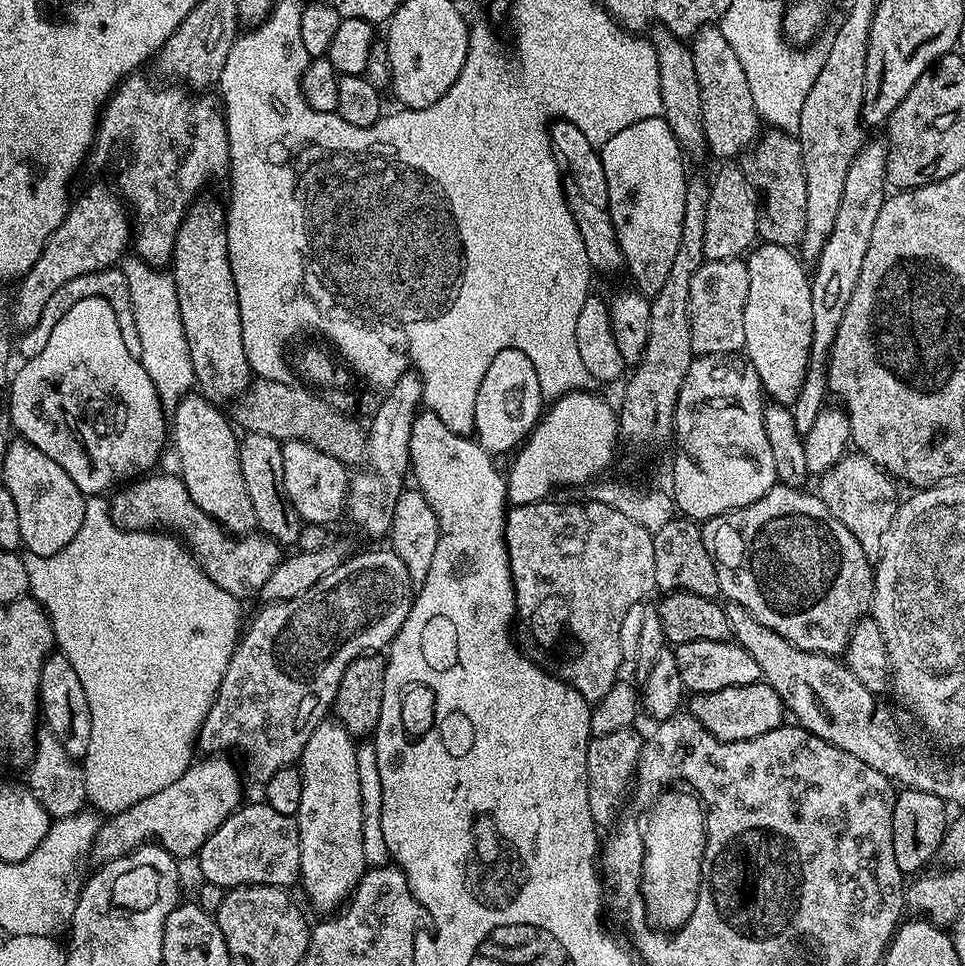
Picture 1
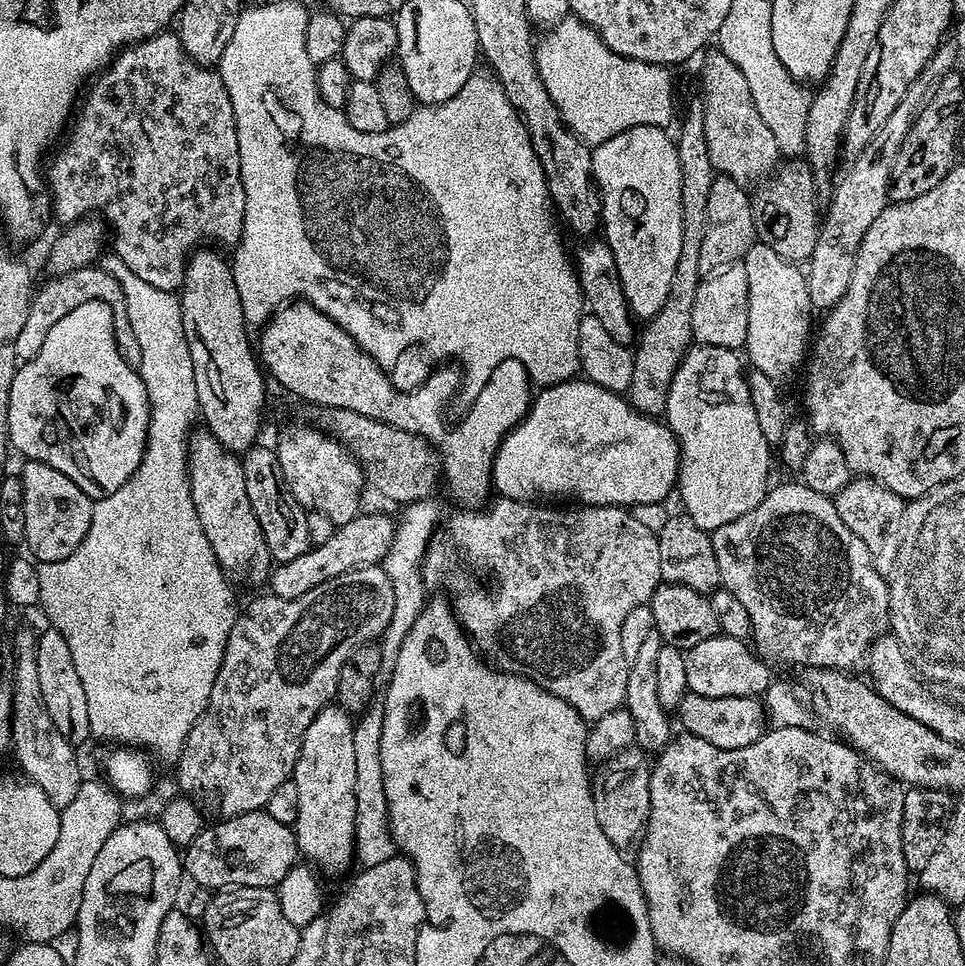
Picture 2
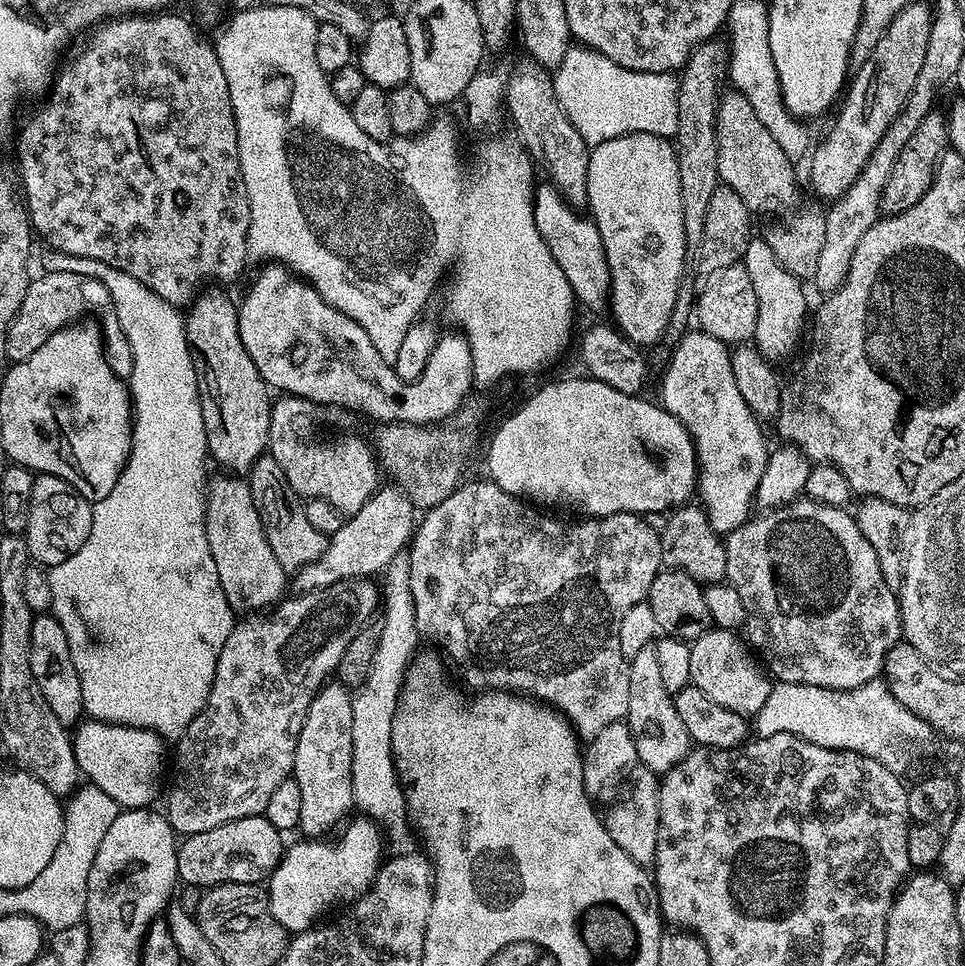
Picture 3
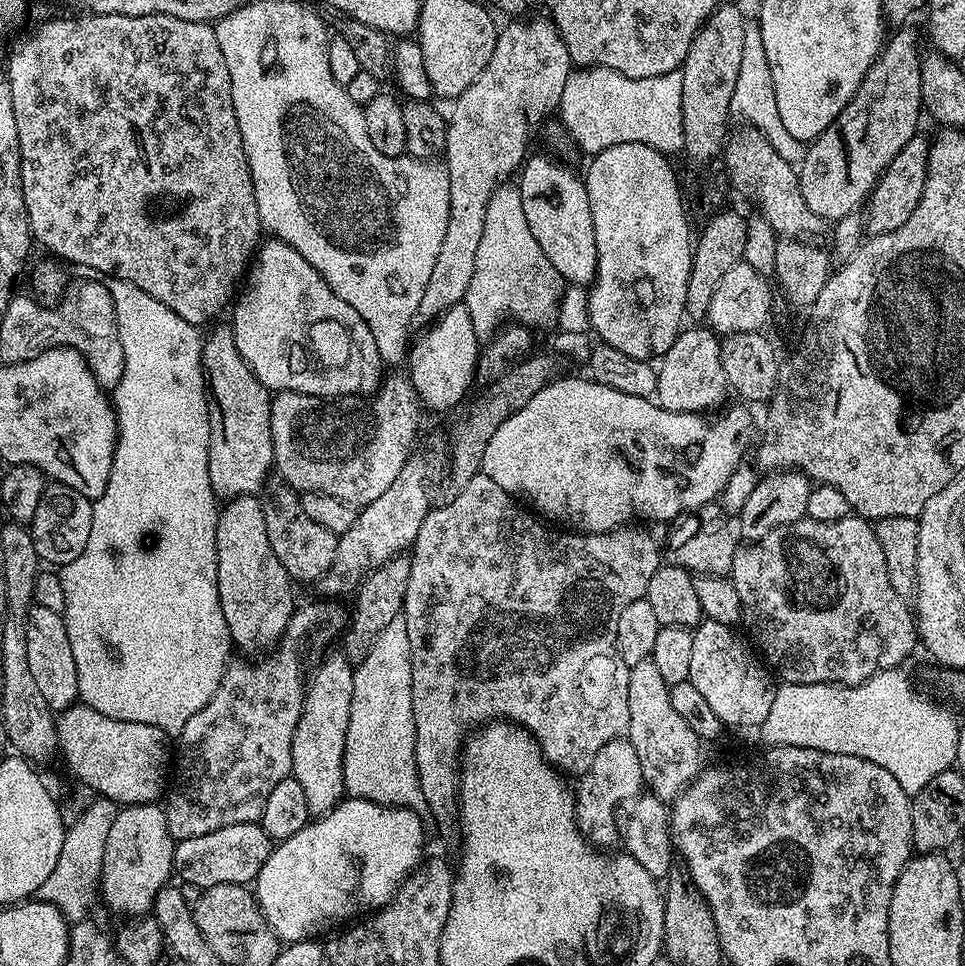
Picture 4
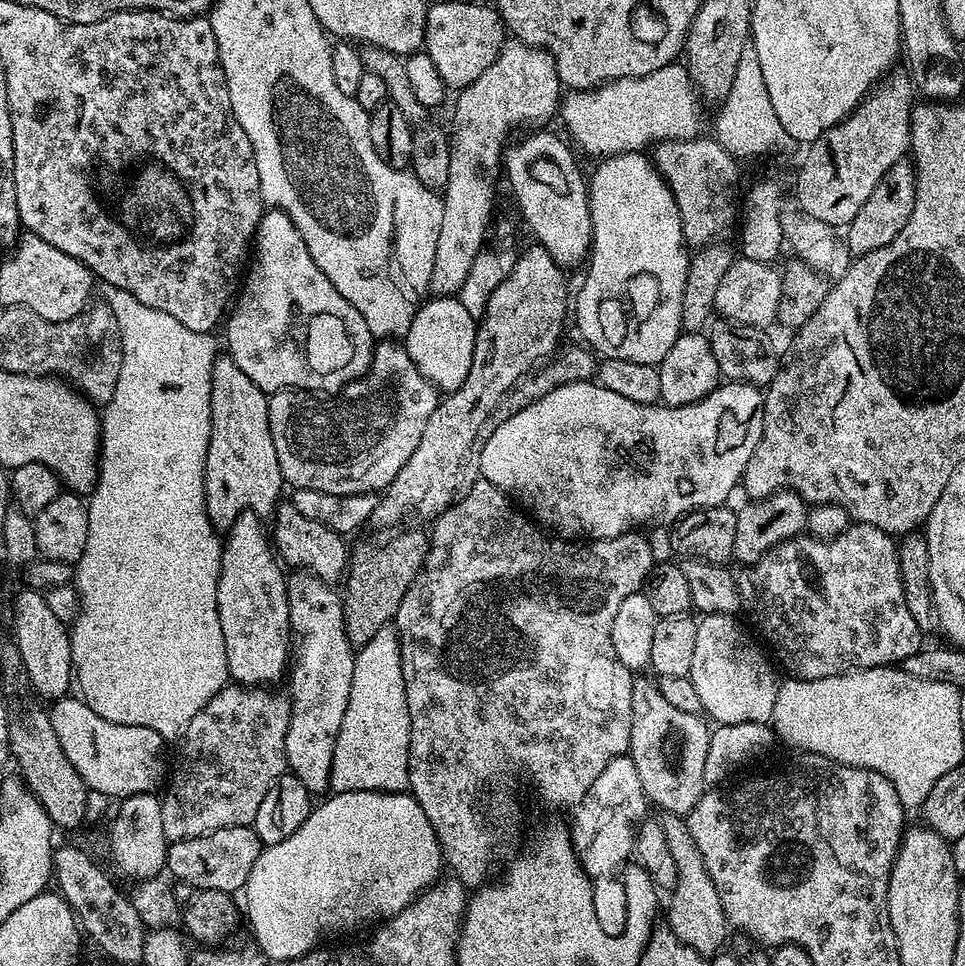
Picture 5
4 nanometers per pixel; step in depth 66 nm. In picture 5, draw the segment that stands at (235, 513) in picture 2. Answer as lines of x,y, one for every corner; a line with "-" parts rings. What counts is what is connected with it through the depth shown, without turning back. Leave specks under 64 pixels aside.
247,511
238,514
236,521
226,529
226,535
223,537
220,550
220,577
216,583
216,597
218,598
218,622
222,622
222,638
226,642
226,666
228,667
229,677
231,677
235,683
245,686
275,685
275,680
278,679
283,672
285,675
286,669
290,664
290,644
288,648
288,636
290,637
292,623
290,622
290,606
288,605
288,581
286,579
285,569
282,567
281,561
274,551
269,529
266,527
265,521
256,512

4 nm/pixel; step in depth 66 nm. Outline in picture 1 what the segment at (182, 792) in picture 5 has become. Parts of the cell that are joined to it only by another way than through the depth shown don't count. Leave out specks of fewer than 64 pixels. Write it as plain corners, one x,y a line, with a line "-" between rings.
387,547
384,548
376,548
373,552
360,552
357,556
349,555
334,570
330,570
330,574
326,574
321,580
314,582
314,586
310,586
310,590
306,590
306,594
302,594
298,598
277,600
260,606
264,608
258,609
256,617
249,624
247,621
246,627
241,631
240,638
236,642
236,649
230,658
230,666
226,666
226,674
218,686
218,694
202,722
198,737
199,751
204,751
202,752
204,754
224,754
229,751
227,748
240,748
241,754
244,755
243,771
246,773
247,779
249,776
254,783
260,784
259,786
267,785
268,780
274,778
274,774
278,774
278,770
293,767
299,761
302,750
306,750
306,742
310,742
310,734
314,734
316,727
325,723
327,716
324,715
327,712
329,715
333,711
338,686
342,682
342,674
346,674
346,666
350,666
350,662
354,662
354,658
387,649
398,634
402,622
406,622
406,614
410,614
412,609
414,585
406,570
406,562
402,562
402,558
398,558
396,552

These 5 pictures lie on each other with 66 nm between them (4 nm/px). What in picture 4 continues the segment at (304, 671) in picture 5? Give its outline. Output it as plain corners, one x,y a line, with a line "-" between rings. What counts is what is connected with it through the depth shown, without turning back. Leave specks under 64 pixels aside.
328,654
311,669
304,690
304,705
298,718
298,726
292,739
292,775
291,779
302,785
306,792
306,806
313,817
324,816
345,799
342,758
346,748
346,726
350,726
350,698
354,694
354,668
342,654

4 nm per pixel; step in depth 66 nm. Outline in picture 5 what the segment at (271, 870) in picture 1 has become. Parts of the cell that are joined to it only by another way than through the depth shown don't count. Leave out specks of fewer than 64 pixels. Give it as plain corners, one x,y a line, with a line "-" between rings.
234,826
214,830
214,834
206,834
202,838
171,841
166,868
173,881
188,882
197,890
222,890
236,894
250,878
250,870
254,870
254,862
258,862
261,851
255,827

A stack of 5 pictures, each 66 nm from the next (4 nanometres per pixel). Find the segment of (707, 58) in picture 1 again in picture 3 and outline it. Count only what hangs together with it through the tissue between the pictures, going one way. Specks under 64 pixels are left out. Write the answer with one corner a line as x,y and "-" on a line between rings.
728,90
721,95
716,111
716,141
718,142
718,172
720,181
734,190
753,213
772,214
788,209
796,200
795,163
786,157
762,125
754,106
742,93

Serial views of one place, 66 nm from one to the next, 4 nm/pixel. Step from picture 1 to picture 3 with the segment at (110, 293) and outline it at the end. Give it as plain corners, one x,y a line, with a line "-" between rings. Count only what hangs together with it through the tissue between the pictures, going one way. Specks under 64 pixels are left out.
63,270
48,272
31,281
26,290
26,298
22,298
22,310
10,322
10,334
6,334
6,350
9,361
15,362
30,358
46,338
50,338
58,329
69,327
79,316
87,312
97,312
99,327
104,338
104,357
108,359
110,370
121,378
132,375
134,366
134,350
126,338
126,330
122,330
122,322
118,322
116,307
108,287
98,278
90,278
86,274
70,274

